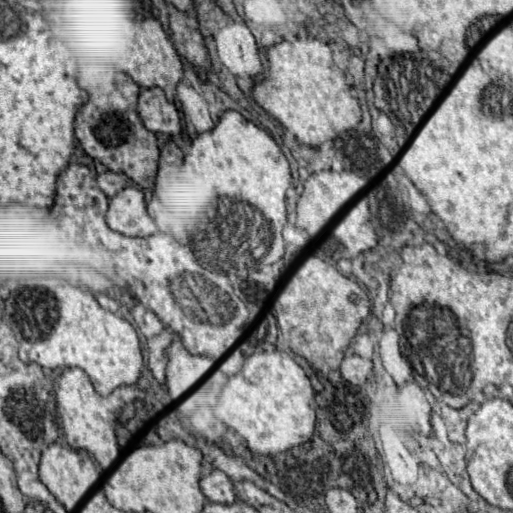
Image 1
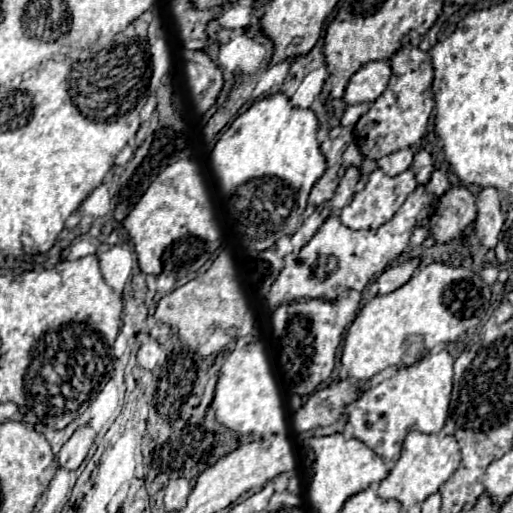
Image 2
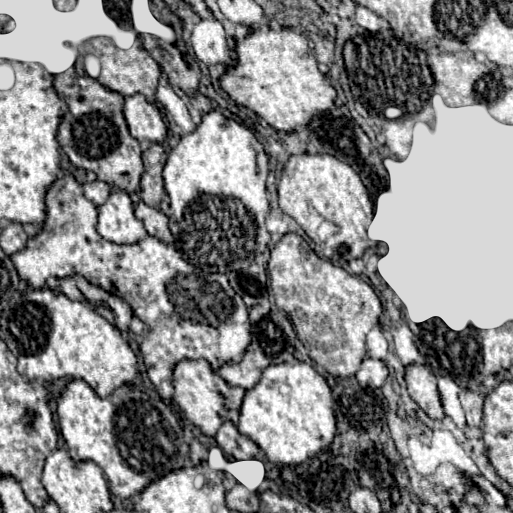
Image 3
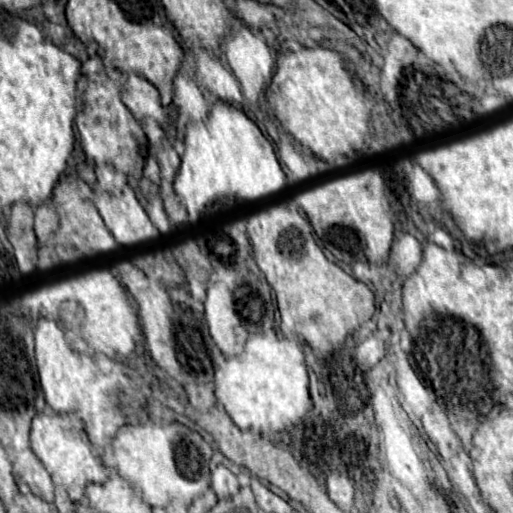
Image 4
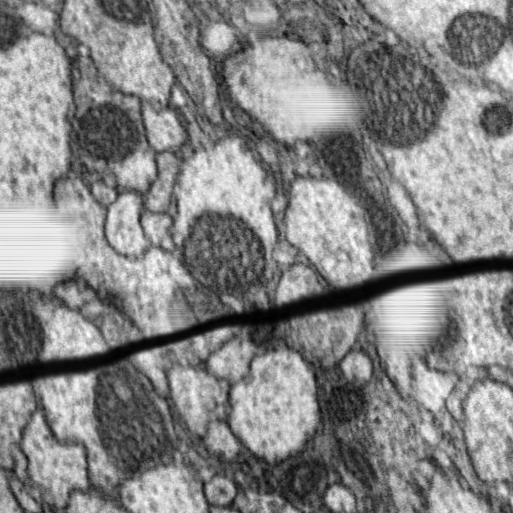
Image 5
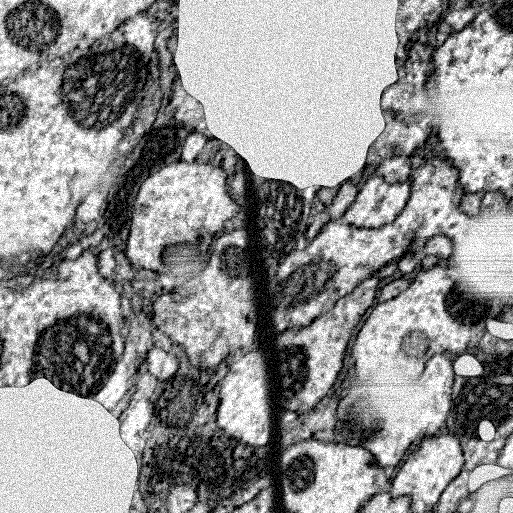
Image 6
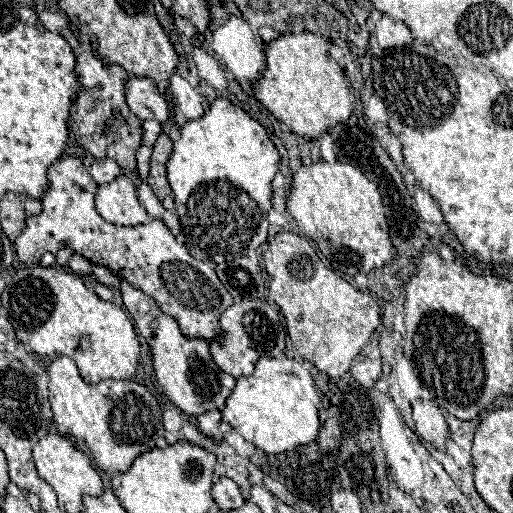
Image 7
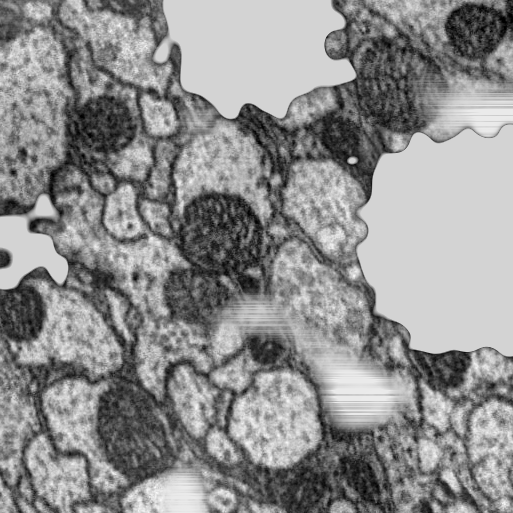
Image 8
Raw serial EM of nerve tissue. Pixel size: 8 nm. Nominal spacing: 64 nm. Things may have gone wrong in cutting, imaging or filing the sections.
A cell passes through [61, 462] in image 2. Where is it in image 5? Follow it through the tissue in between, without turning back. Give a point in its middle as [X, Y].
[397, 362]

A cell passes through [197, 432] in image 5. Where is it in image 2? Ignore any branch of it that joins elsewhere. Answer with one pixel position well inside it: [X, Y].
[306, 330]

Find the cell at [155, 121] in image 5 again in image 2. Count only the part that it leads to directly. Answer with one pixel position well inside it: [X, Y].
[365, 85]

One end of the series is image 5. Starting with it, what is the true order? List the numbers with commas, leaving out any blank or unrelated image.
5, 8, 3, 1, 7, 6, 4, 2

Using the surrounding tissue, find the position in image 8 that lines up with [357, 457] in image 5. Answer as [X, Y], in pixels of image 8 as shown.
[360, 473]

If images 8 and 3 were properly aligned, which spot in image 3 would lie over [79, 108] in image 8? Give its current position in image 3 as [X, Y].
[68, 122]

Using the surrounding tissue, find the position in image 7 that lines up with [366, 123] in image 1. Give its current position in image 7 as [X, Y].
[356, 114]

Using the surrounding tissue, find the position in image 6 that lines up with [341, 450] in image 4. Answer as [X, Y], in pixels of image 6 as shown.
[181, 459]

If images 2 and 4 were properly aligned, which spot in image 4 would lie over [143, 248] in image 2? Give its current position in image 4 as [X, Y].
[384, 237]

